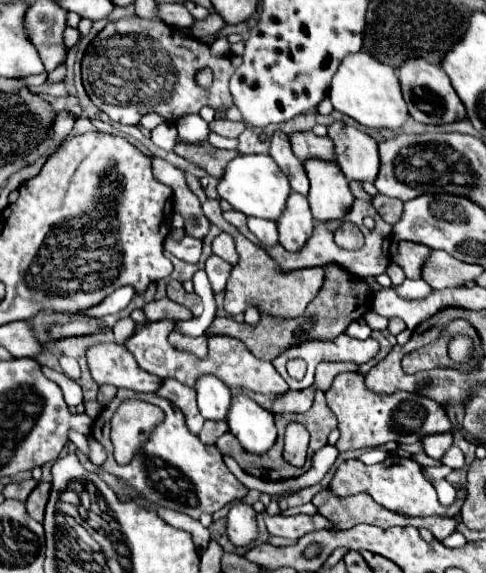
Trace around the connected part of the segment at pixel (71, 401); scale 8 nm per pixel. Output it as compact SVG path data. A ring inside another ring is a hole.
M41 367L41 369L43 369L43 373L45 373L51 381L55 381L55 383L61 387L61 391L63 391L63 395L65 395L67 405L79 405L79 403L83 403L81 387L79 387L73 379L69 379L69 377L67 377L67 375L63 375L63 373L57 373L57 371L49 369L49 367Z

